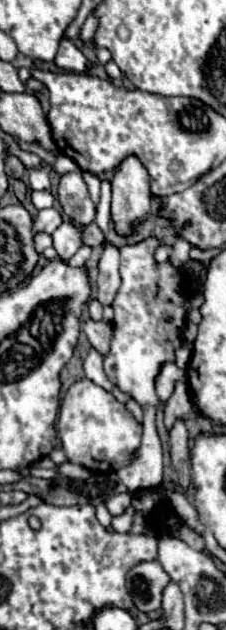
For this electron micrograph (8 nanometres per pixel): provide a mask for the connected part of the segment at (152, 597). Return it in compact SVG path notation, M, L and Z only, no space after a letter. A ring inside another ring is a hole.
M158 560L140 562L126 574L126 588L134 600L134 606L142 612L152 612L160 608L162 592L168 582L170 576L164 572Z

